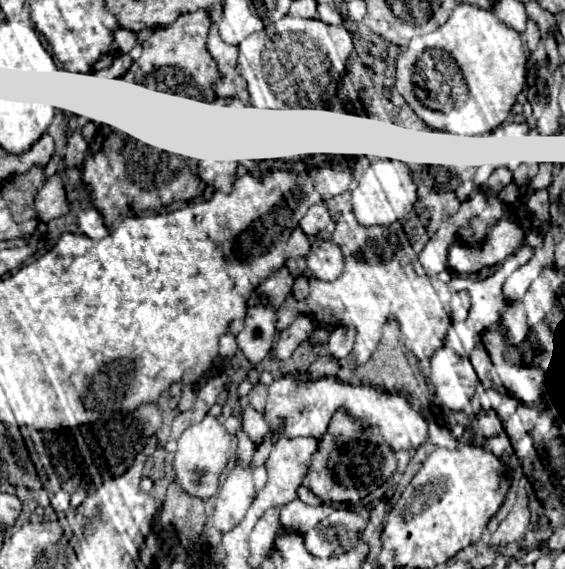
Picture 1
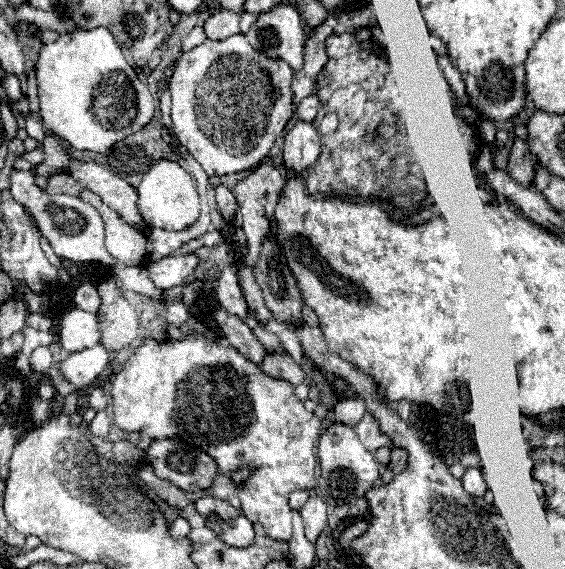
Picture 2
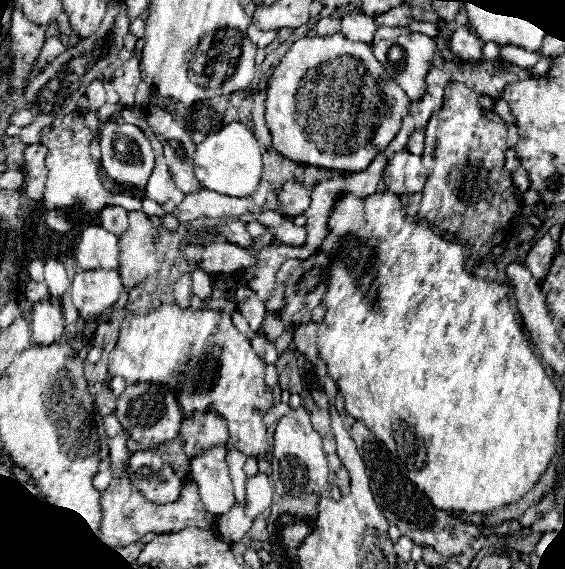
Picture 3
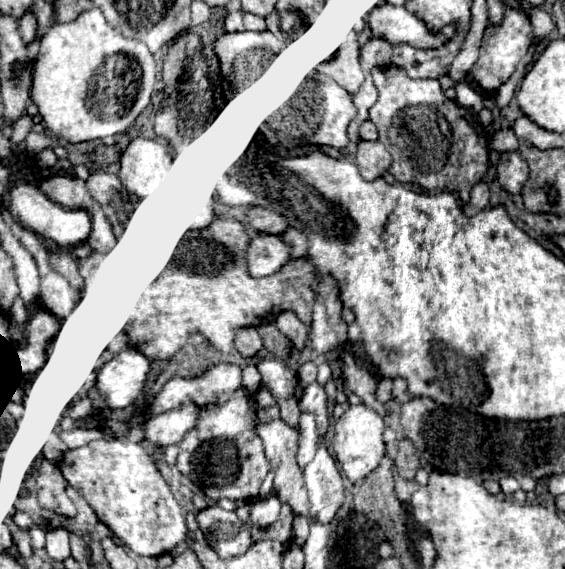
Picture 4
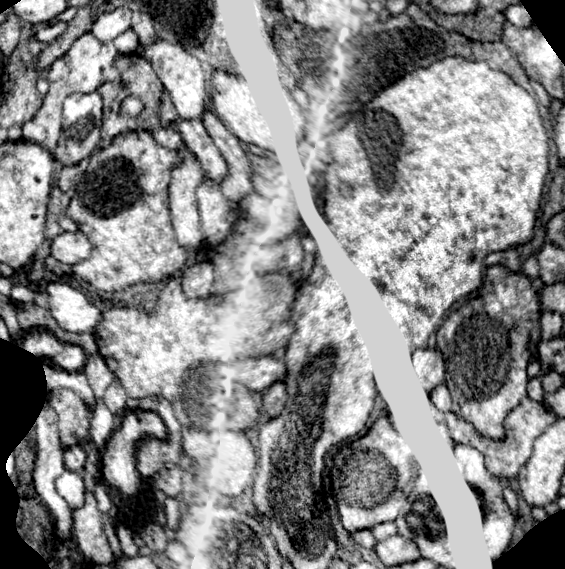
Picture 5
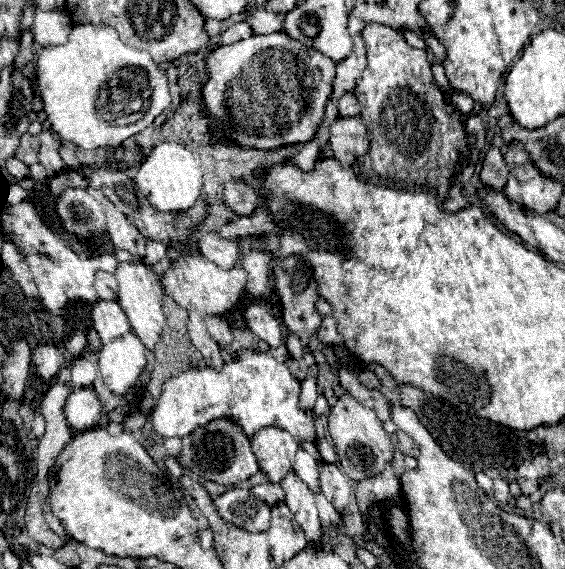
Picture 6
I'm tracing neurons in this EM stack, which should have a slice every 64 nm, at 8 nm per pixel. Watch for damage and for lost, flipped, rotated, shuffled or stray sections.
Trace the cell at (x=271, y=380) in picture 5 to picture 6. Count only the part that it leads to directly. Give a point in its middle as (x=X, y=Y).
(x=222, y=252)

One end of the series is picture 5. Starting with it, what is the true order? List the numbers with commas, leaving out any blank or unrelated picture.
5, 4, 1, 6, 3, 2

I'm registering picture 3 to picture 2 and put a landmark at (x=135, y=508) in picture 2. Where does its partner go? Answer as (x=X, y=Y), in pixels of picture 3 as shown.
(x=85, y=444)

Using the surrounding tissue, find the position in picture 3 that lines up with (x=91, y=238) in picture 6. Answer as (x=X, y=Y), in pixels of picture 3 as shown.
(x=124, y=174)

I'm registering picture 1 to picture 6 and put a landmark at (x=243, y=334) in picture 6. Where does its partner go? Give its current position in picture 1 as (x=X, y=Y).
(x=319, y=342)

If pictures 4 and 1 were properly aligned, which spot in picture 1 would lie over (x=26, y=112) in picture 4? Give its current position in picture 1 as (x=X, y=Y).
(x=530, y=105)

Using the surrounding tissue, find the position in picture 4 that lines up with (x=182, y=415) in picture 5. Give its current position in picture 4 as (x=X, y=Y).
(x=112, y=219)

